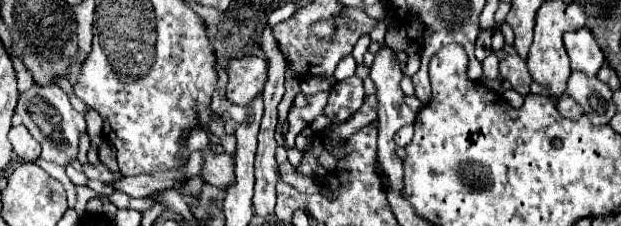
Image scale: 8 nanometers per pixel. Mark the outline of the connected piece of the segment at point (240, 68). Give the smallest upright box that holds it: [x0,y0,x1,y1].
[226,55,266,105]

